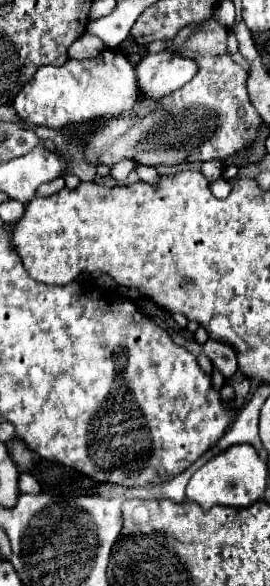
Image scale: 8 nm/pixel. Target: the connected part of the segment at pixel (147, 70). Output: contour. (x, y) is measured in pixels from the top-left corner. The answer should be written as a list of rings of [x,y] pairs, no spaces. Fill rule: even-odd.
[[[170,51],[148,53],[134,69],[140,99],[162,99],[164,95],[184,87],[198,71],[196,61]]]

